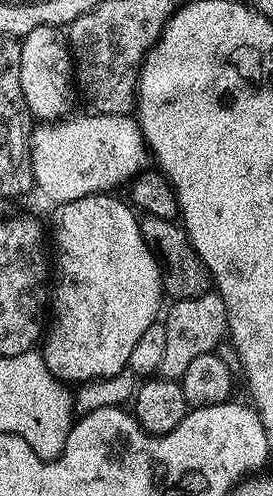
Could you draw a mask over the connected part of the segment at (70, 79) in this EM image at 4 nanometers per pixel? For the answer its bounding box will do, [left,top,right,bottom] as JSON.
[20,24,76,122]

